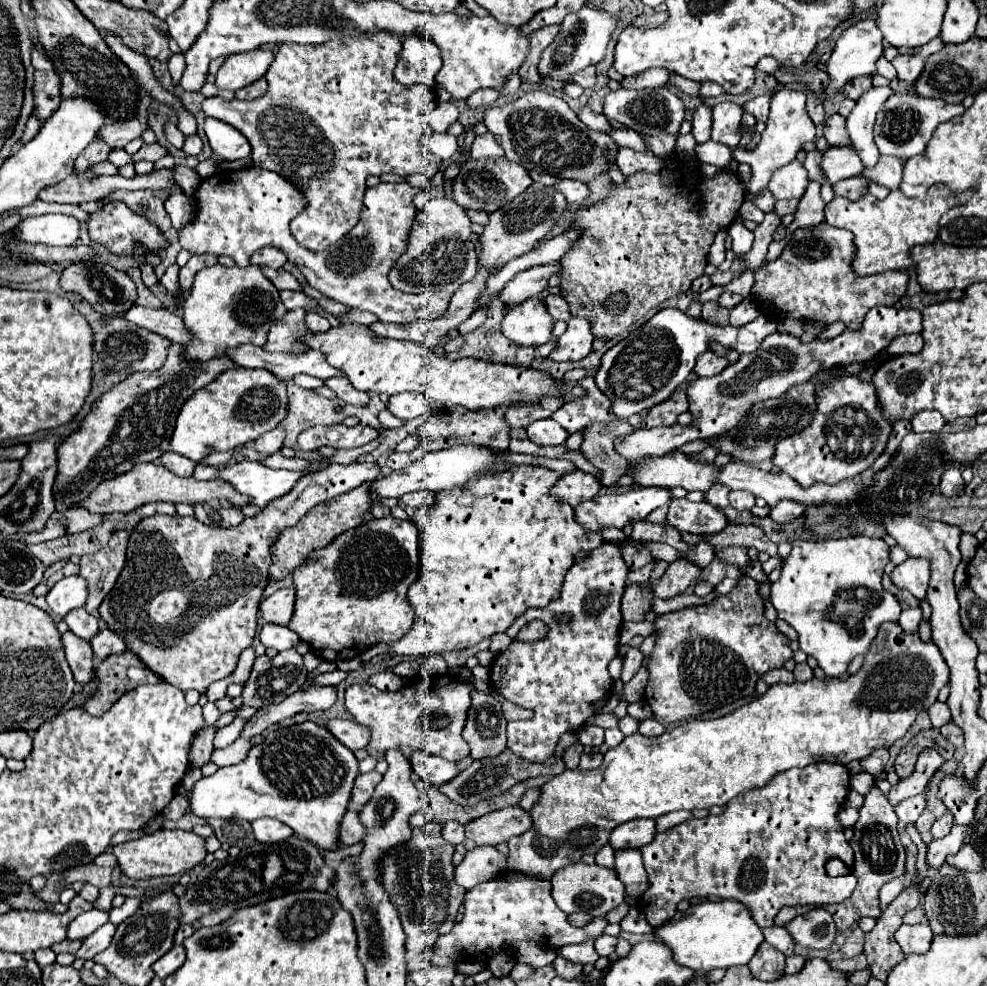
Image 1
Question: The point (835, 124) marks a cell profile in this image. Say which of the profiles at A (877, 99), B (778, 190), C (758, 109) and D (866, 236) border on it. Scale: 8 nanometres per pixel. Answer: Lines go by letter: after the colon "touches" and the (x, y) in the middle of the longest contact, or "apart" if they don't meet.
A: touches (846, 131)
B: apart
C: apart
D: apart

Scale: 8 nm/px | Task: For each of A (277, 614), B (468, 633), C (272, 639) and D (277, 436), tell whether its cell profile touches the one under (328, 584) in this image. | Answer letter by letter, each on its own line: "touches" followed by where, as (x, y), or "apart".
A: touches (294, 604)
B: touches (406, 595)
C: touches (294, 632)
D: apart

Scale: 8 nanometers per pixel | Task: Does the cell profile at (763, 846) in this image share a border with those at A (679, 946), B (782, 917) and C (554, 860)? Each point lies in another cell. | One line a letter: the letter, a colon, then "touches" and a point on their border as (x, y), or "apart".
A: touches (747, 907)
B: touches (792, 905)
C: touches (786, 770)

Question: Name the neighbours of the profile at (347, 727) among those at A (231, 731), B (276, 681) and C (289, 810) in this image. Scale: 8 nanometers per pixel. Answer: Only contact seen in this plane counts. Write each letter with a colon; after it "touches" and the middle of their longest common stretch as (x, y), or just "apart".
A: apart
B: apart
C: touches (338, 739)

